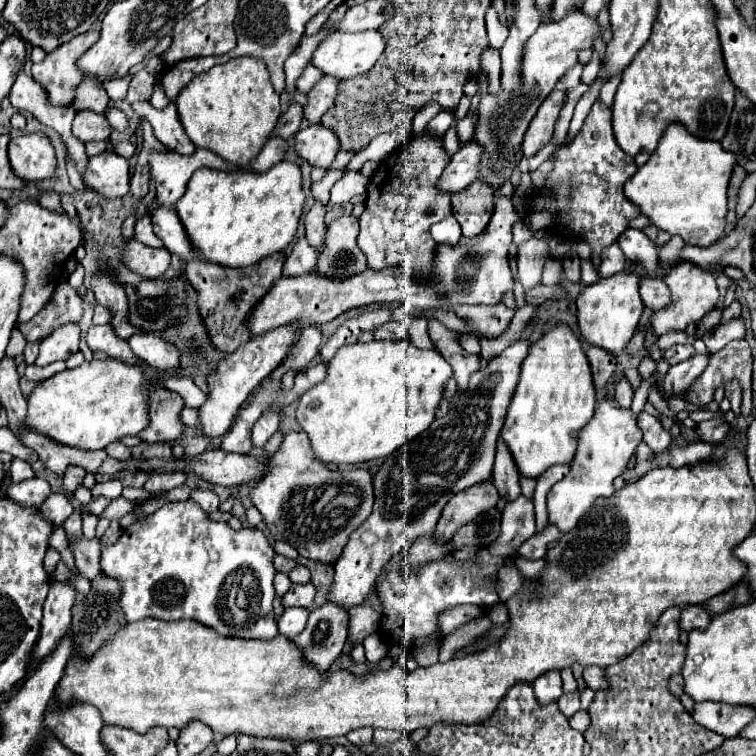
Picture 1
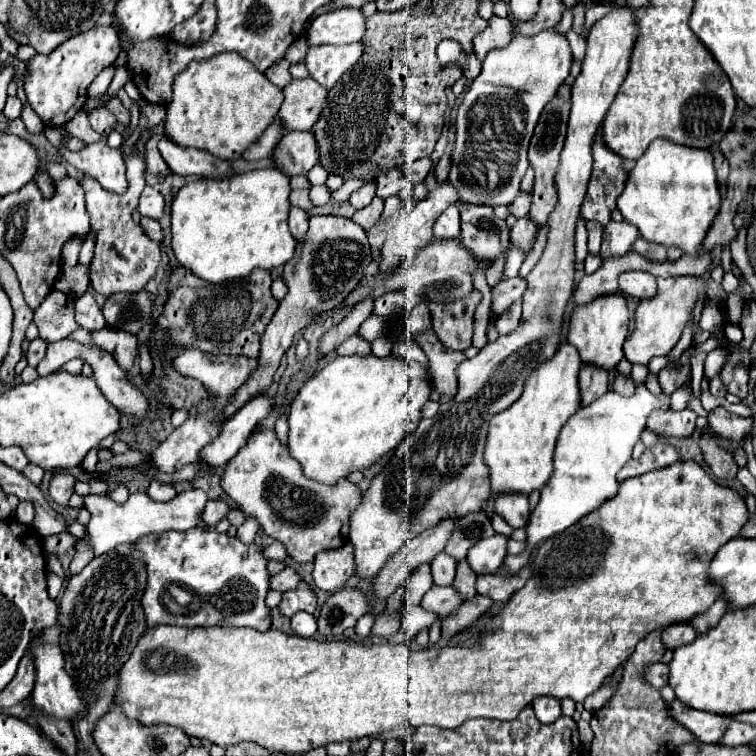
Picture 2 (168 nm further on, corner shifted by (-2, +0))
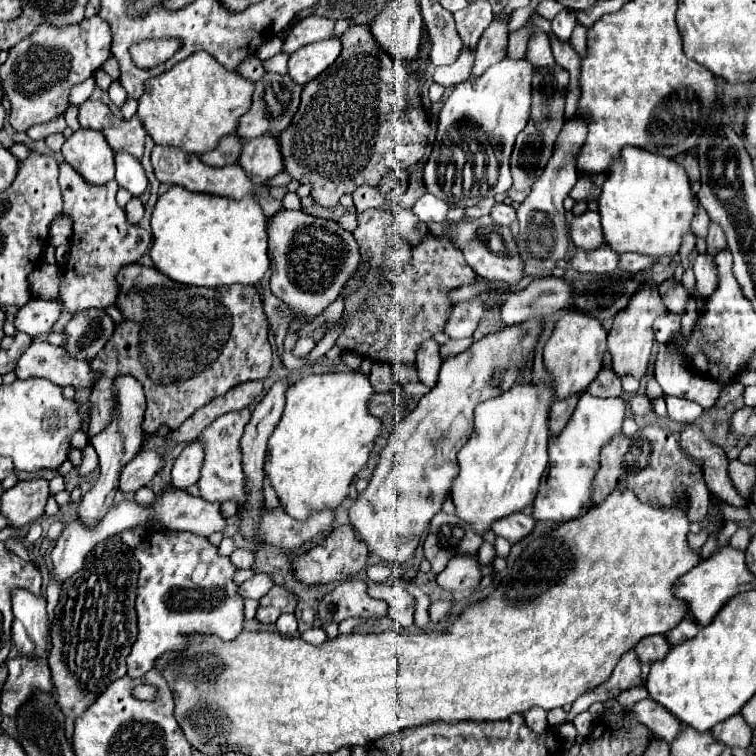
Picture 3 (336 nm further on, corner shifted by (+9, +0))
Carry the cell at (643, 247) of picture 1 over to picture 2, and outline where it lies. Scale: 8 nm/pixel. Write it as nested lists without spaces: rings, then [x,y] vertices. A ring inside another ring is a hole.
[[[608,222],[604,226],[604,236],[602,236],[602,250],[600,256],[602,258],[610,258],[610,256],[624,256],[632,242],[638,238],[636,226],[628,224],[628,222]]]

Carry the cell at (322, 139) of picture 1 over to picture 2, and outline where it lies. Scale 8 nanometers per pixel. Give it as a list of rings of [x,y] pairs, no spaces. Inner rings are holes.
[[[286,132],[272,152],[272,162],[286,176],[306,174],[318,164],[318,146],[312,132]]]

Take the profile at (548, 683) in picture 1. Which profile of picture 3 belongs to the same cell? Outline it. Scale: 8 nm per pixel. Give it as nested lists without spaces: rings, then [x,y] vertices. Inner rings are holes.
[[[531,708],[523,714],[523,718],[525,718],[527,726],[537,734],[547,730],[547,712],[543,708]]]

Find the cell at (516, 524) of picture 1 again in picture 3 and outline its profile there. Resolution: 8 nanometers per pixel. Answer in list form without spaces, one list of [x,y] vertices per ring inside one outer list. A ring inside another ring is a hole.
[[[477,554],[453,556],[447,568],[437,576],[437,582],[447,590],[475,588],[481,580],[481,562]]]

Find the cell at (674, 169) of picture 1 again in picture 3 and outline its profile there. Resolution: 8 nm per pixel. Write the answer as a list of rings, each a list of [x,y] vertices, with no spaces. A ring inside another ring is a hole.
[[[633,146],[623,148],[619,160],[609,166],[609,178],[603,184],[597,204],[609,248],[617,254],[639,252],[653,258],[679,252],[681,240],[691,230],[691,220],[699,206],[689,176],[677,160]]]

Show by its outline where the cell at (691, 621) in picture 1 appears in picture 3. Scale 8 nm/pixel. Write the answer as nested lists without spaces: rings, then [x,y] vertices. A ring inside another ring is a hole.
[[[647,636],[643,638],[637,646],[635,646],[635,652],[639,656],[641,662],[655,662],[655,660],[661,660],[661,656],[665,656],[669,652],[669,642],[665,640],[665,636]]]

